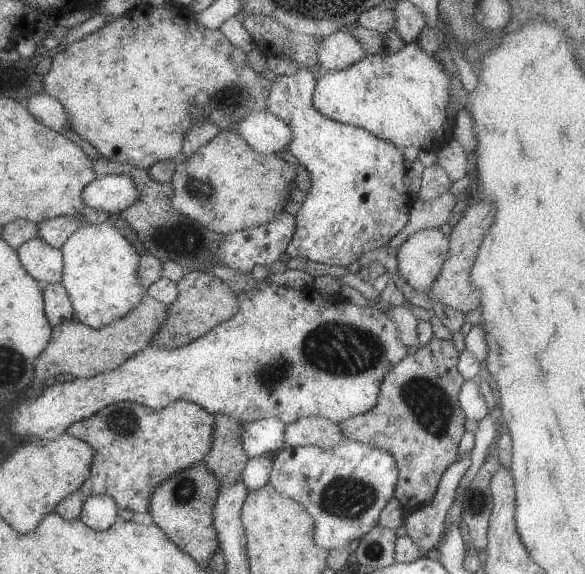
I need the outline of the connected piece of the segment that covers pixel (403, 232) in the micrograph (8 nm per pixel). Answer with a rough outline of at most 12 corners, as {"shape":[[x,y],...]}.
{"shape":[[455,197],[417,198],[406,225],[384,246],[397,248],[416,230],[440,227]]}

